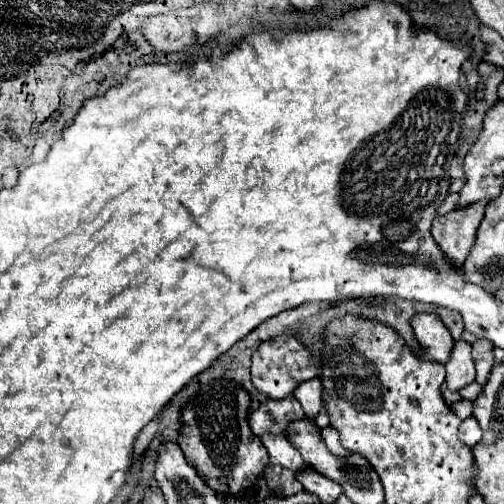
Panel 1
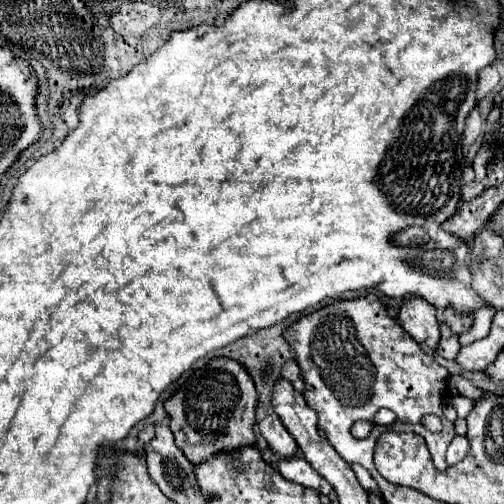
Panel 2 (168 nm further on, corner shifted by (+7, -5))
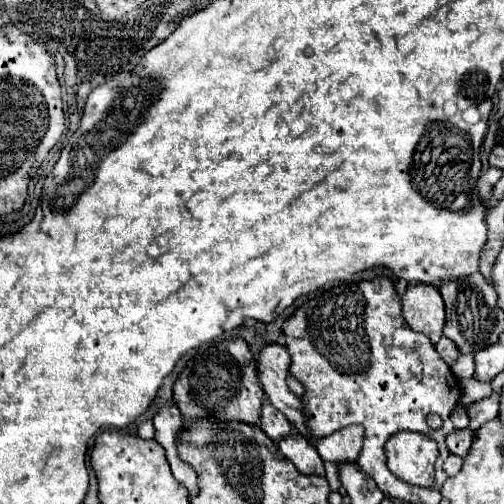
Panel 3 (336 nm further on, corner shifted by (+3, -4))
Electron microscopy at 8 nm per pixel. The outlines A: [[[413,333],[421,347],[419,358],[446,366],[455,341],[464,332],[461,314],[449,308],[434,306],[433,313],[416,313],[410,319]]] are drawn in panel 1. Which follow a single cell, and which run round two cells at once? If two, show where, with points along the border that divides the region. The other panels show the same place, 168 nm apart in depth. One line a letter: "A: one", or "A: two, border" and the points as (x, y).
A: two, border (433, 313), (450, 332), (454, 341)

